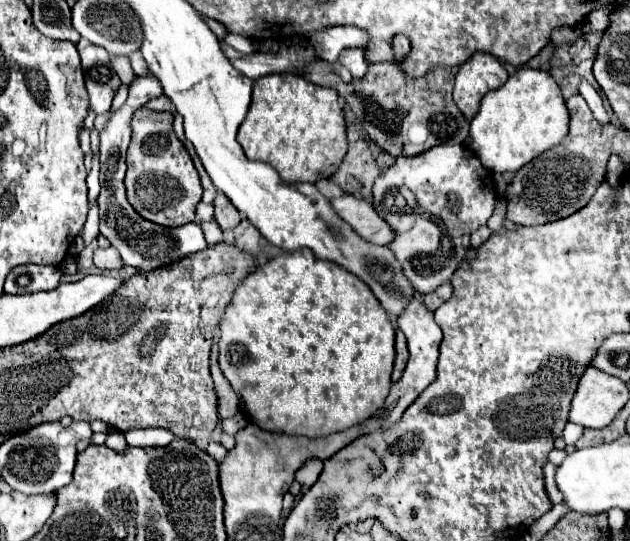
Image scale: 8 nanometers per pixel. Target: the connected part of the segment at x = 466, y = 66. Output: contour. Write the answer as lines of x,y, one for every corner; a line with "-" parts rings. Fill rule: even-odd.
474,53
466,63
460,65
454,85
454,103
464,113
466,119
472,119
478,113
482,97
506,83
508,71
504,65
488,53

